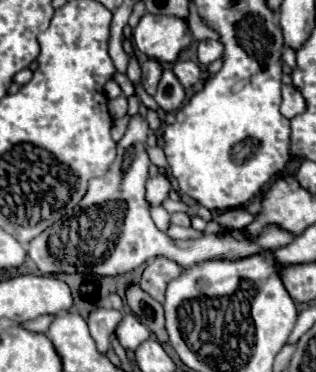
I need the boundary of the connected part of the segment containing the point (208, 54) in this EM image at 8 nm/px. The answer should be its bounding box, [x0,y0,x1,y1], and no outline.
[198,40,224,66]

